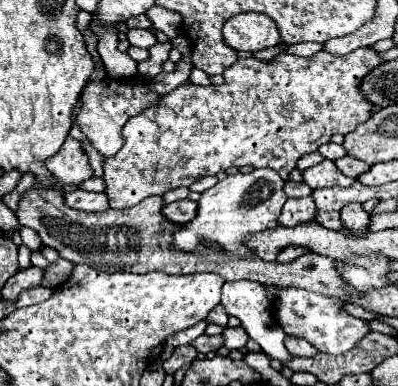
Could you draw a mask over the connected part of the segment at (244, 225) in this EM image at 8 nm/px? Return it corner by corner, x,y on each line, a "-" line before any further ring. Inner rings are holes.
253,169
247,175
237,173
237,175
225,177
215,187
201,193
197,217
173,233
173,247
207,255
207,259
213,263
221,263
225,259
227,261
239,259
239,257
247,259
249,255
253,255
253,251
243,245
243,239
251,233
277,227
277,217
281,213
283,203
287,201
283,185
285,185
283,179
271,169
-
203,239
217,241
225,249
225,255
207,249
203,245

